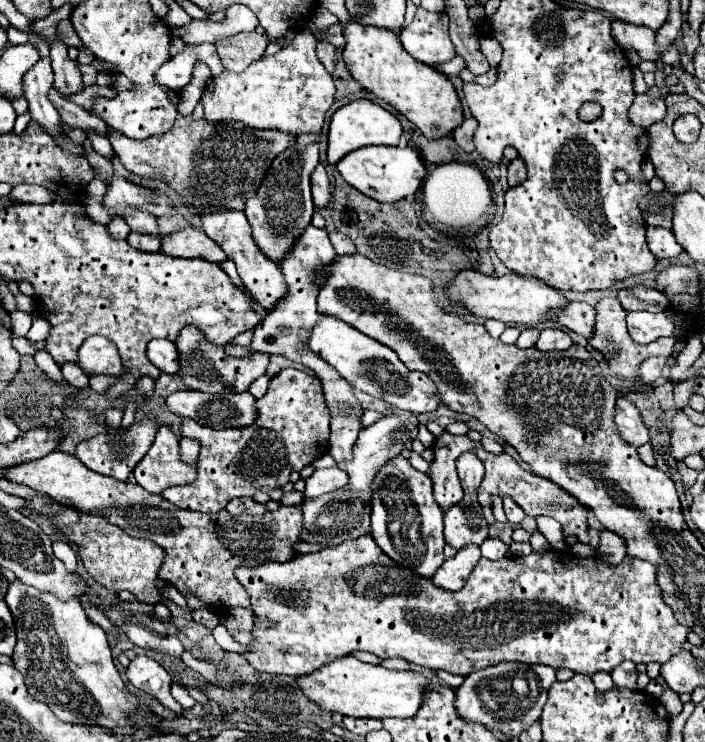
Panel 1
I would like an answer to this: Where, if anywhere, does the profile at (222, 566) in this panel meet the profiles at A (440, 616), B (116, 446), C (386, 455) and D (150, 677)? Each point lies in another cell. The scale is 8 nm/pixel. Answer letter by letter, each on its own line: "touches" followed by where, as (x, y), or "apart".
A: touches (254, 565)
B: touches (97, 472)
C: touches (302, 522)
D: apart

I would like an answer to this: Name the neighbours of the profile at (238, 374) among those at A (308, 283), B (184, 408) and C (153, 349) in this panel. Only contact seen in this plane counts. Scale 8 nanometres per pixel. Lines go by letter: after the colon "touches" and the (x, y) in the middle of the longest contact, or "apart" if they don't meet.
A: touches (258, 353)
B: touches (215, 393)
C: touches (178, 356)

